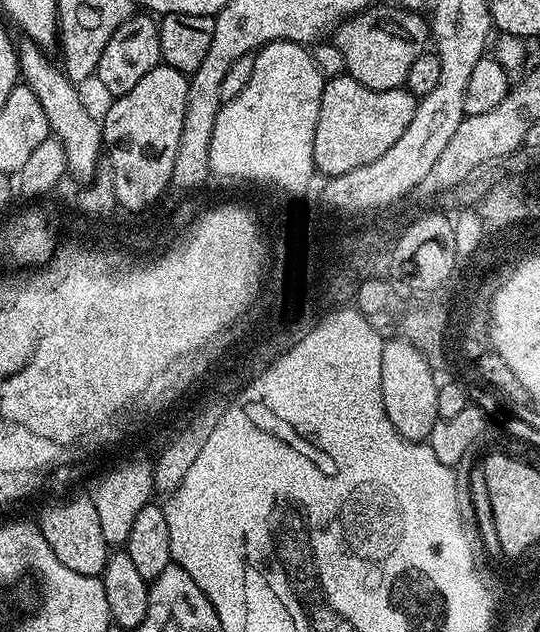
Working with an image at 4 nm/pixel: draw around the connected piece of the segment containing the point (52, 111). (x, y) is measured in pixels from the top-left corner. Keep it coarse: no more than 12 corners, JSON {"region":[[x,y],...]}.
{"region":[[36,42],[17,49],[22,85],[33,90],[66,173],[92,179],[104,149],[101,122],[76,83]]}

